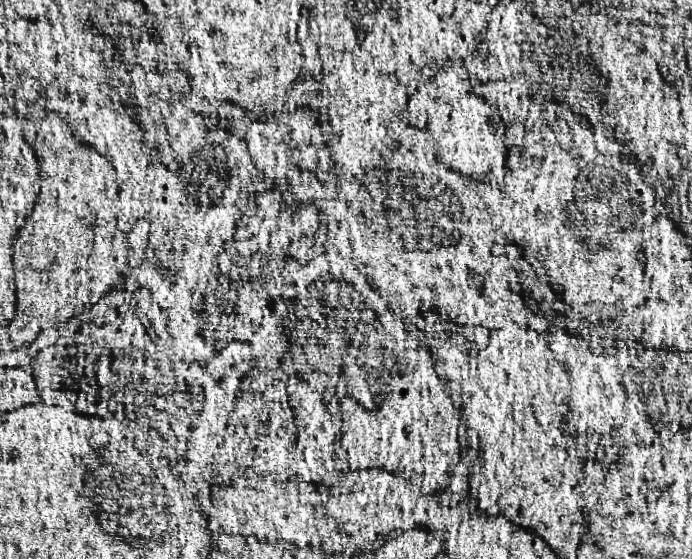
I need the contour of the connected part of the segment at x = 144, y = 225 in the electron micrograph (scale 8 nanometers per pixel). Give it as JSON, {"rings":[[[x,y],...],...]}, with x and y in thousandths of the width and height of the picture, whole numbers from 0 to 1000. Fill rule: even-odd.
{"rings":[[[197,392],[197,399],[188,406],[188,413],[182,417],[185,424],[185,438],[188,438],[188,463],[185,463],[185,478],[194,481],[202,467],[202,456],[211,442],[211,431],[214,431],[214,395],[211,392]]]}

